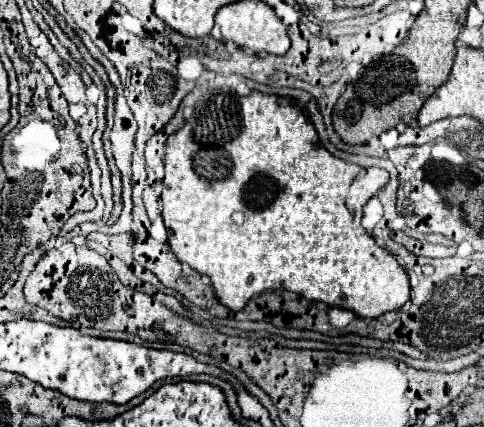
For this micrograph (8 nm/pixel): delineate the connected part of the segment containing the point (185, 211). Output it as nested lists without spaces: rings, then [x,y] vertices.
[[[218,91],[204,101],[198,101],[194,115],[184,123],[184,127],[180,131],[176,131],[168,137],[164,163],[166,163],[166,175],[164,175],[164,191],[162,191],[162,203],[164,203],[162,219],[168,229],[168,245],[176,253],[178,261],[184,261],[198,273],[210,277],[216,297],[224,305],[228,305],[228,309],[238,311],[256,293],[264,293],[264,291],[272,291],[272,289],[294,291],[310,301],[324,301],[328,305],[350,309],[350,311],[358,313],[360,317],[380,317],[388,311],[400,309],[410,299],[410,279],[408,279],[406,269],[398,263],[398,259],[388,249],[378,247],[376,241],[360,225],[362,207],[366,205],[366,201],[370,197],[374,197],[378,193],[380,187],[384,187],[388,183],[388,173],[384,169],[376,169],[376,167],[370,167],[366,171],[358,165],[352,165],[352,163],[328,153],[322,147],[312,121],[306,117],[302,107],[294,99],[276,97],[276,95],[268,95],[268,93],[260,93],[260,91],[252,91],[246,97]]]

